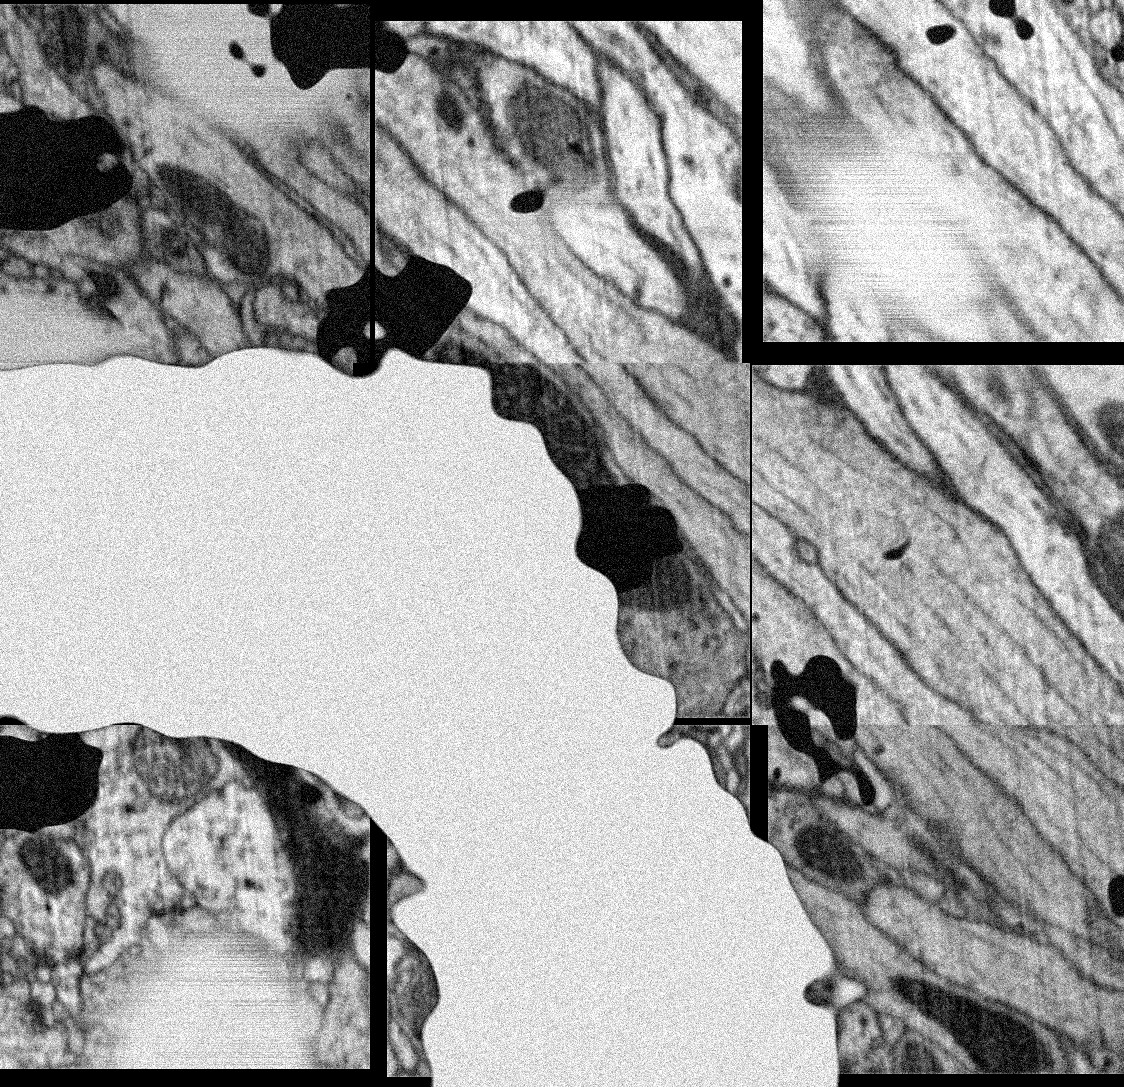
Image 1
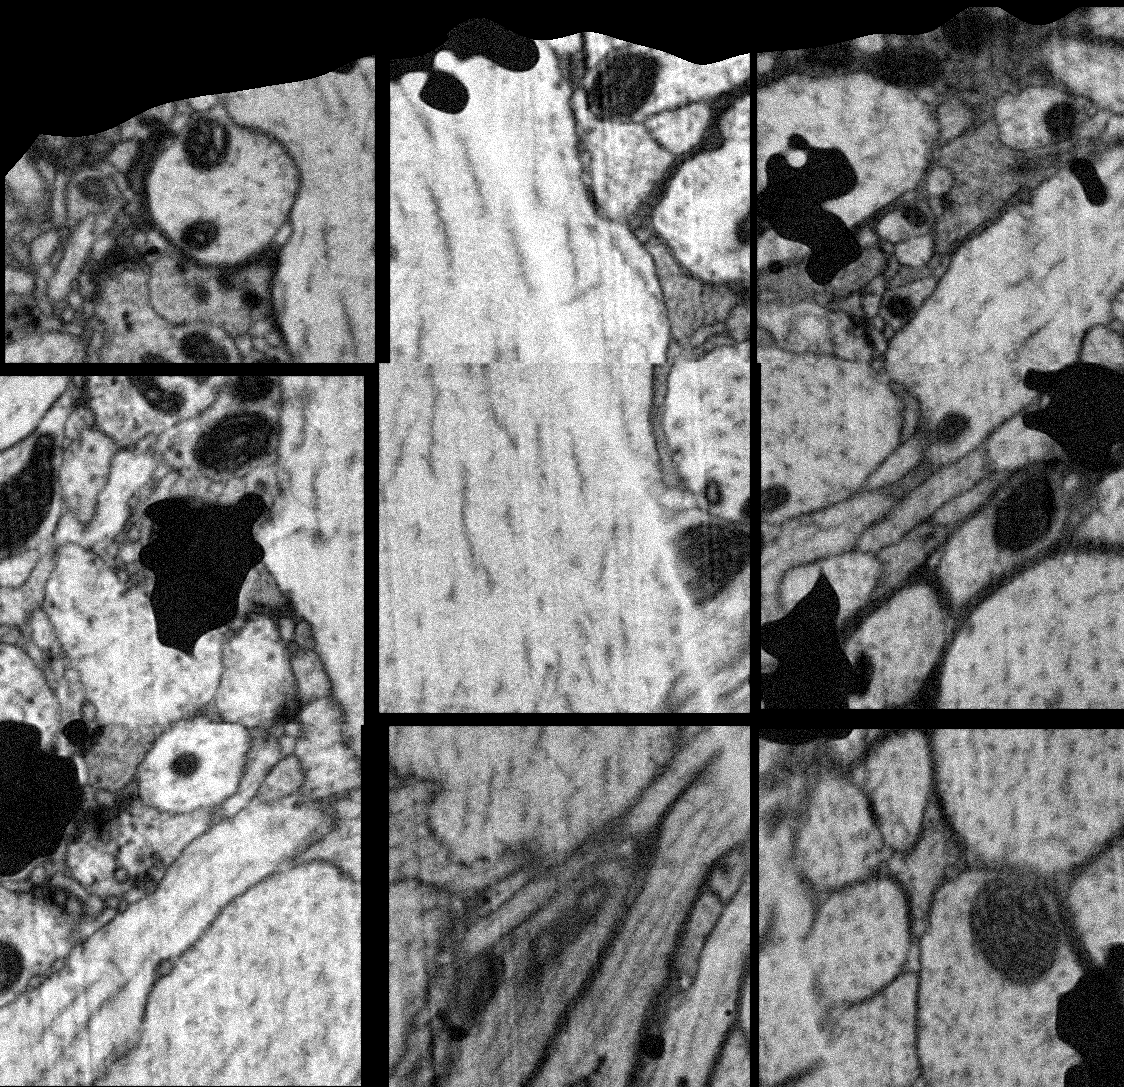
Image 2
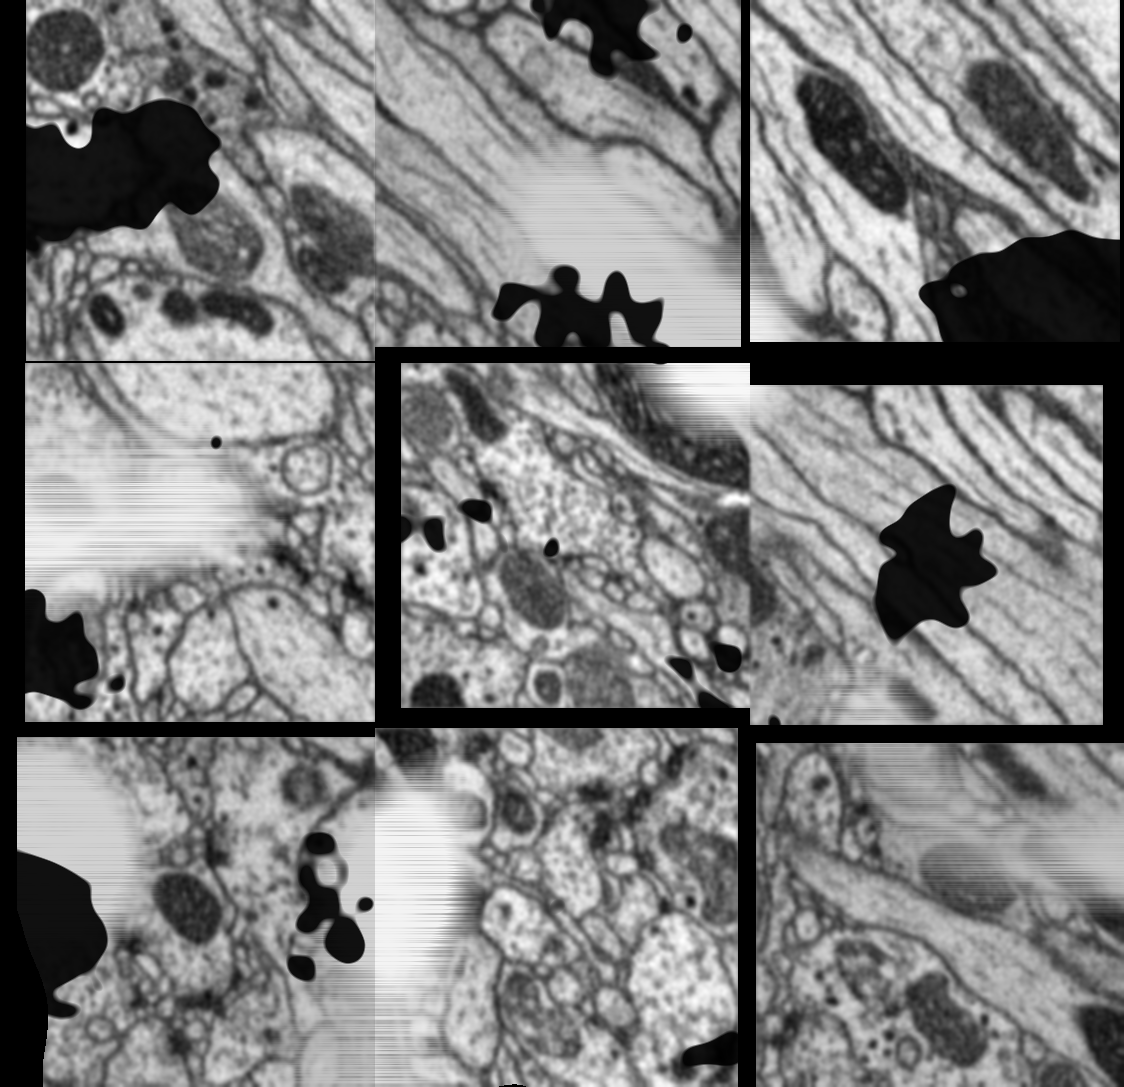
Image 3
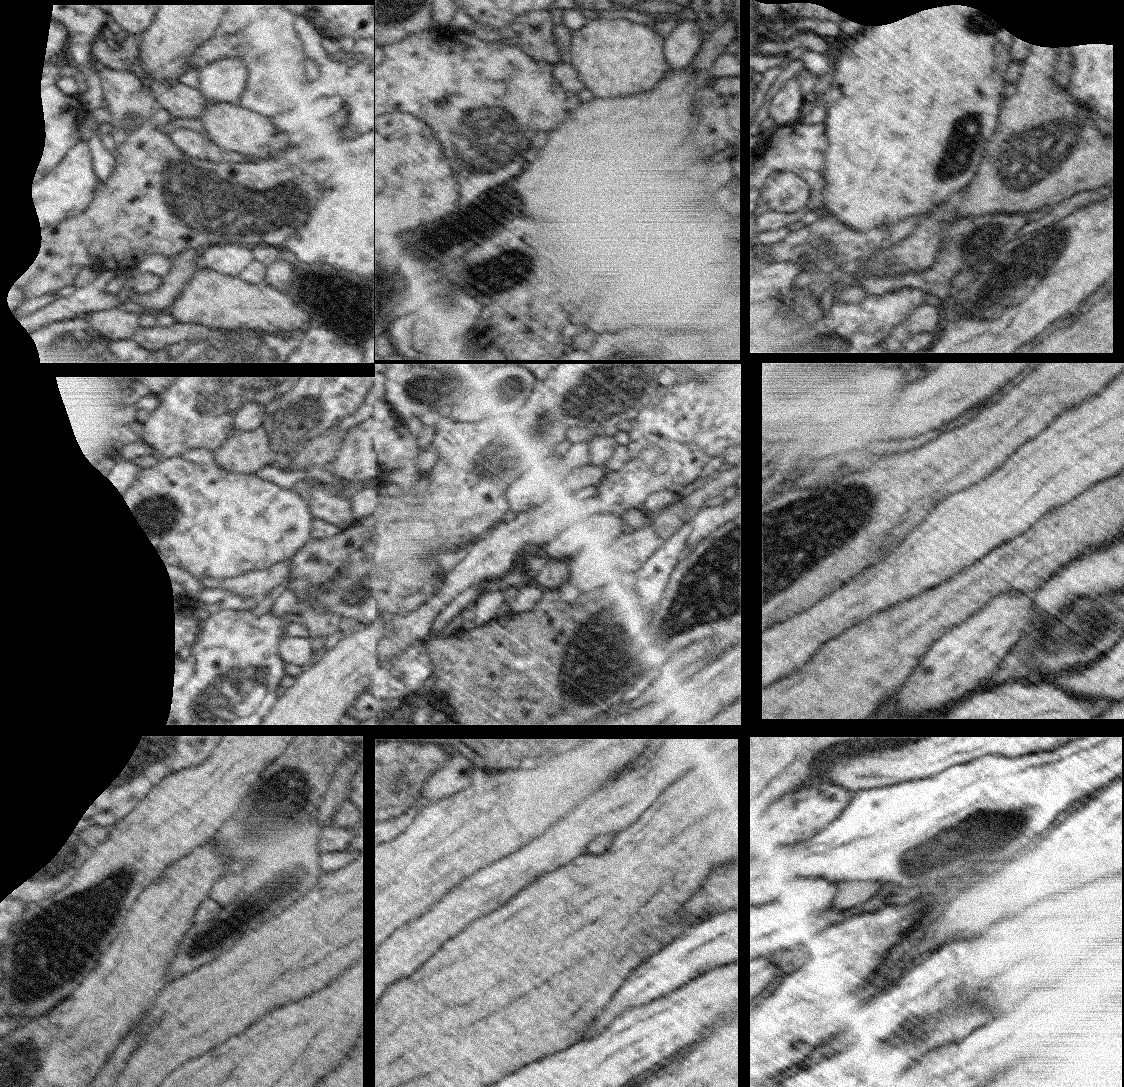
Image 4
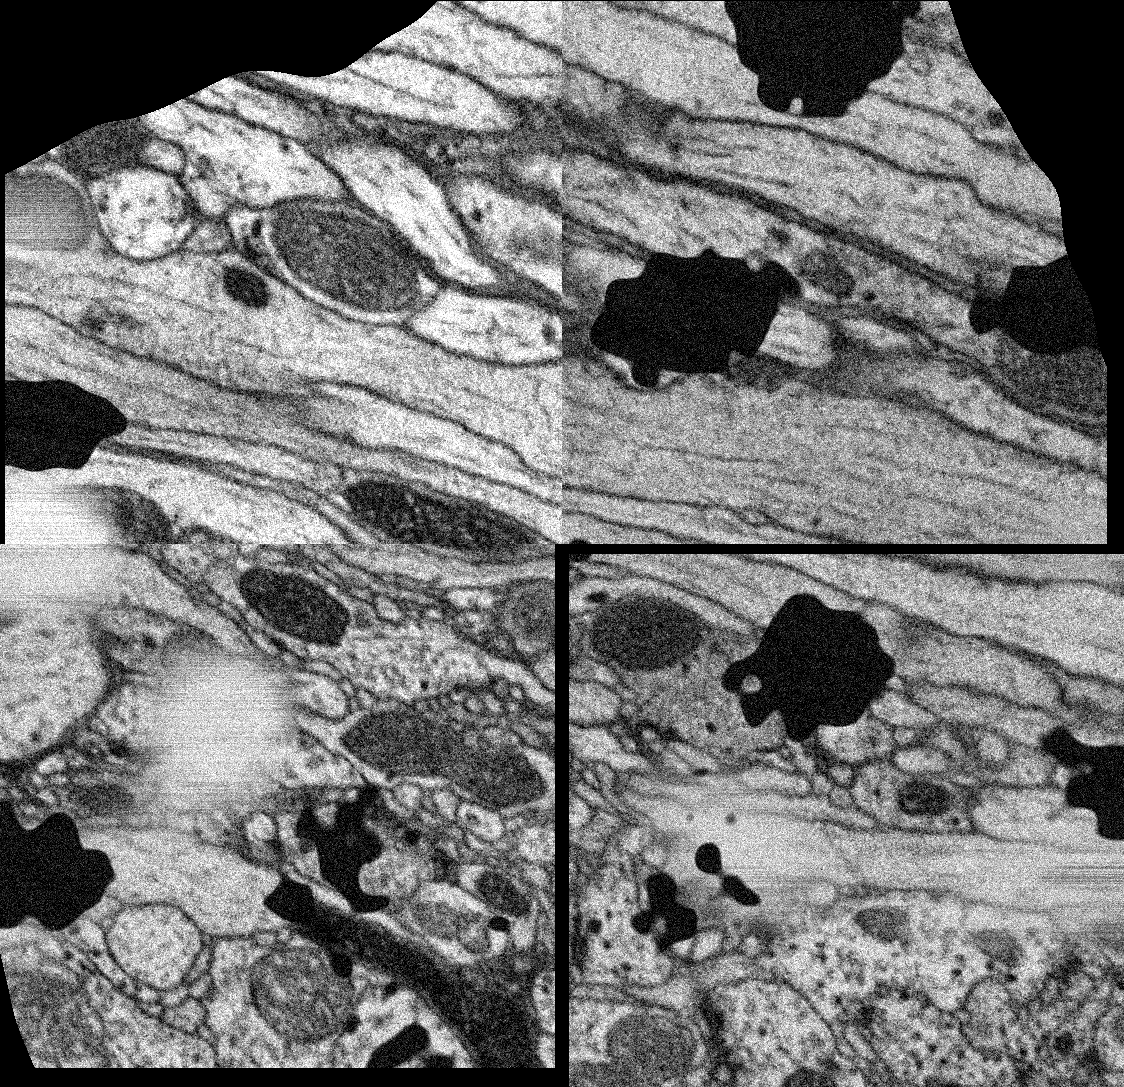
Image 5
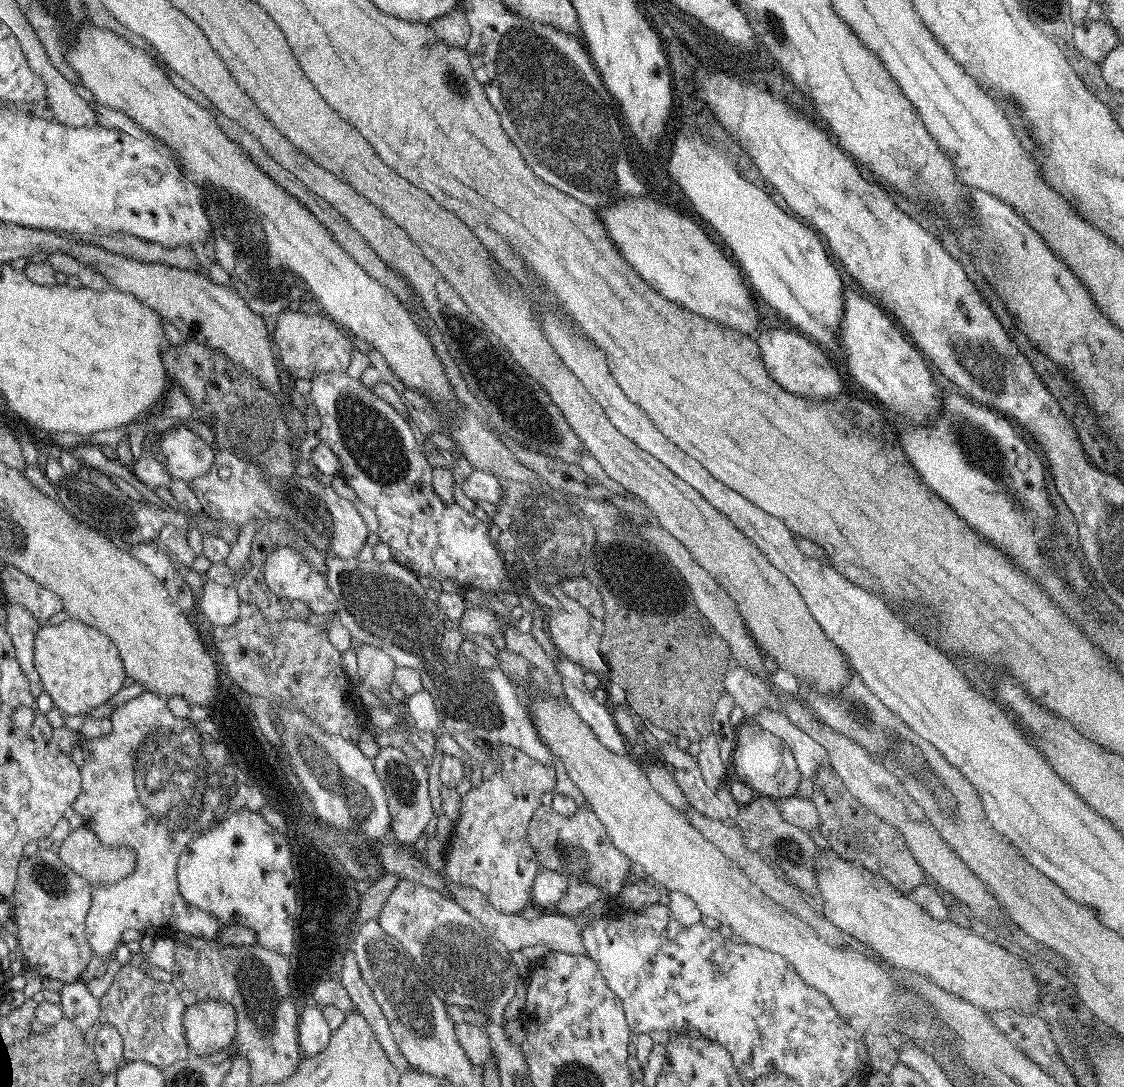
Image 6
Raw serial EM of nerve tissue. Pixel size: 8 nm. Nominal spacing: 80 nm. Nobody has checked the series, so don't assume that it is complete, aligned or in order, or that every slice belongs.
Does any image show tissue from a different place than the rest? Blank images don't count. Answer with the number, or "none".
2

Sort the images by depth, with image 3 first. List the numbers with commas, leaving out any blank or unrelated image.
3, 4, 1, 5, 6

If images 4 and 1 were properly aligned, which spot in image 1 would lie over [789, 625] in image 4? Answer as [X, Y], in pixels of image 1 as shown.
[606, 392]

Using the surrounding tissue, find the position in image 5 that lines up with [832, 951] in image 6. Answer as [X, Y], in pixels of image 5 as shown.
[965, 852]

